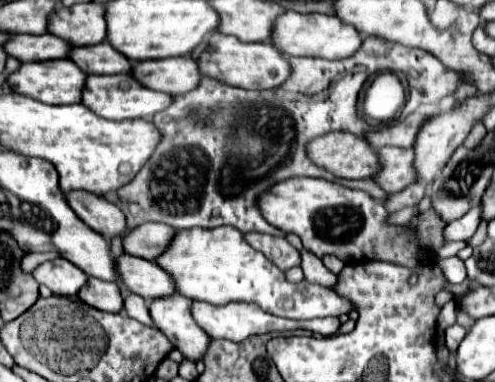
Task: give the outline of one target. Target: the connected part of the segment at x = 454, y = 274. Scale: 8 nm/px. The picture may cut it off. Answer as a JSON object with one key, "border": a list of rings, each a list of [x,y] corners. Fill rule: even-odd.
{"border":[[[457,256],[439,260],[439,268],[443,268],[443,274],[447,276],[447,280],[449,280],[451,284],[461,284],[461,282],[467,278],[465,264],[463,264],[463,260],[459,260]]]}

